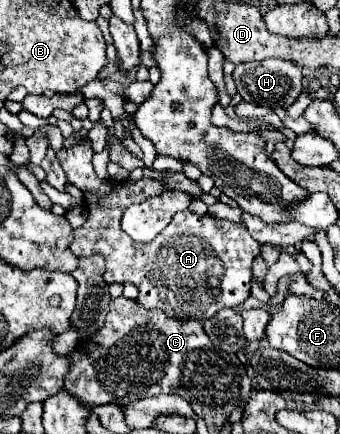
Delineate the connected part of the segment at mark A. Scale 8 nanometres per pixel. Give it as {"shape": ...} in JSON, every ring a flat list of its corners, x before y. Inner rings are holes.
{"shape":[[90,142,86,144,78,144,78,146,70,146,70,148,62,148,56,158,68,178,70,184,78,186,84,192,84,204,88,208,88,220,84,226,74,230,74,242,70,246,70,250,76,256,92,256,92,254,102,254,106,260,106,272,104,272,104,280,108,284,112,282,132,282,138,286,140,296,138,296,138,304,146,310,158,308,164,310,166,316,170,318,178,318,178,320,198,320,204,322,208,318,212,318,218,310,222,308,234,308,238,304,242,304,248,296,250,296,250,280,252,280,252,260,260,254,258,242,250,236,250,232,246,230,244,224,240,222,230,222,230,220,222,220,222,218,214,218,210,214,198,216,190,210,177,212,172,218,172,222,160,232,160,240,148,242,148,244,138,244,132,242,130,236,120,228,120,214,130,206,130,204,138,204,148,196,160,194,164,192,164,186,156,180,150,178,142,178,138,182,132,180,100,180,94,174,92,168,92,156,94,150,90,146]]}

